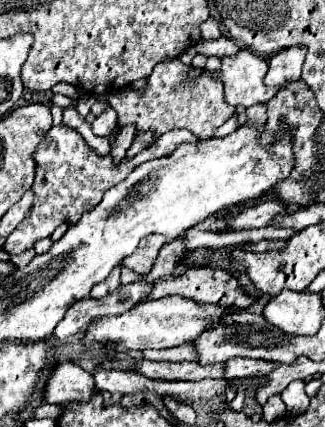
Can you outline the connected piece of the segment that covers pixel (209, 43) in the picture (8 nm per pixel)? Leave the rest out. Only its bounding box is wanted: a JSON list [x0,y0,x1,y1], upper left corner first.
[195,36,239,58]

